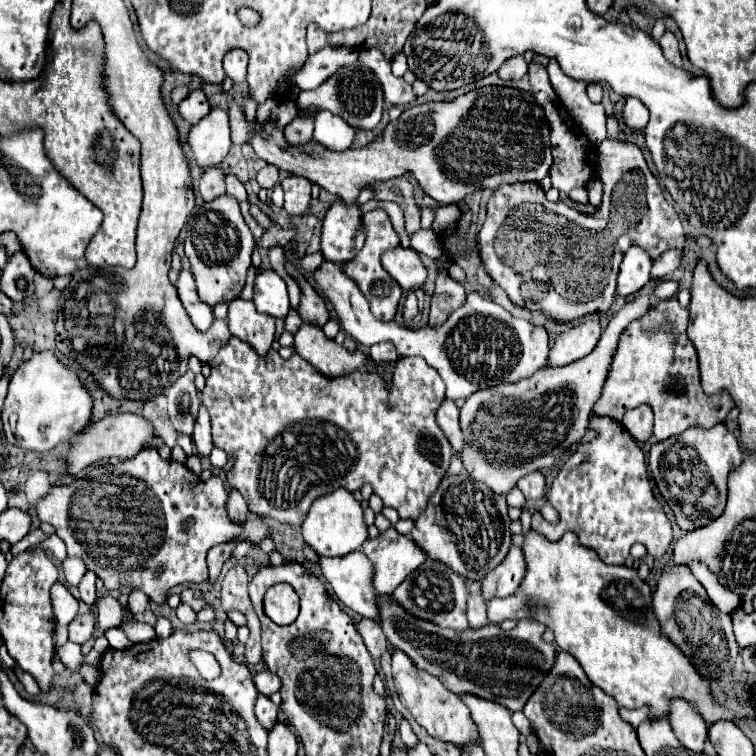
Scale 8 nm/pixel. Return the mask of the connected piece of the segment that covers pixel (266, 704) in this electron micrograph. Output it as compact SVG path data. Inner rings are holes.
M257 696L257 702L255 702L255 716L257 720L265 726L265 728L271 728L275 722L277 722L277 712L279 708L267 698L267 696Z

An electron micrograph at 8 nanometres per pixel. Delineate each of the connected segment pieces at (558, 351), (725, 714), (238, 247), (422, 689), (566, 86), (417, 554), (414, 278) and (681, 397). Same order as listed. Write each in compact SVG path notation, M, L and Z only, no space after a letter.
M595 318L571 326L555 338L555 346L551 348L547 364L565 366L573 360L585 358L595 350L599 338L601 338L601 326L599 320Z
M529 530L529 532L525 532L525 542L523 542L521 550L523 550L525 564L527 564L525 578L523 578L523 582L521 582L521 586L517 588L515 594L503 598L501 602L489 602L489 604L487 604L487 618L489 618L489 622L497 624L497 622L501 622L501 620L505 620L505 618L511 618L511 620L517 620L517 622L519 622L519 620L535 620L535 622L541 622L543 626L551 628L553 634L555 634L555 644L557 644L561 650L569 652L569 654L581 664L581 668L585 670L587 678L589 678L595 686L599 686L605 694L613 696L613 698L619 702L619 706L623 706L623 708L641 708L641 706L649 704L649 706L651 706L651 718L663 718L663 716L667 716L667 712L669 712L669 700L675 698L675 696L681 696L681 698L685 698L689 704L693 704L693 706L697 708L697 712L699 712L709 724L713 724L713 720L733 720L733 722L737 724L739 718L747 718L747 716L751 716L751 718L755 720L753 708L749 708L749 696L721 696L721 694L715 694L715 690L709 688L709 684L707 684L705 680L701 680L701 676L697 676L697 672L693 670L693 666L691 666L689 660L679 662L679 650L673 648L673 644L669 644L669 640L665 640L665 636L661 636L661 628L659 628L659 624L657 624L657 618L653 616L653 610L651 610L651 590L649 590L647 582L643 582L643 580L637 576L637 572L635 572L633 568L627 568L627 566L607 566L607 564L597 556L597 552L593 552L593 550L589 550L589 548L581 548L581 544L577 544L577 536L575 536L573 532L567 532L561 540L551 542L551 540L547 540L543 534L539 534L539 532L535 532L535 530Z
M219 196L189 216L185 224L185 256L189 258L201 302L215 306L219 302L231 302L239 296L245 286L247 268L251 266L253 246L255 240L241 216L239 202L231 196Z
M397 648L393 650L393 678L395 678L395 686L397 686L401 702L433 738L451 742L459 748L463 748L469 742L479 742L477 728L469 716L469 710L461 702L461 698L449 692L435 676L417 668L417 664L413 664L413 660Z
M549 58L547 72L553 90L557 92L557 96L561 98L577 126L585 132L589 140L593 140L593 144L601 144L607 138L607 114L601 104L593 104L587 98L587 84L565 76L565 72L561 72L561 68L557 66L557 60L553 58Z
M393 528L377 538L365 540L361 550L373 564L373 586L379 594L393 594L405 576L427 558L421 546L417 546L409 536L397 534Z
M395 248L381 256L383 268L397 280L405 294L419 290L427 280L427 268L413 248Z
M675 298L657 302L645 318L629 324L629 328L621 334L621 344L613 358L609 380L605 382L593 412L621 422L627 410L649 404L655 412L653 434L657 440L667 440L669 436L677 436L693 426L713 428L723 422L727 412L733 408L733 402L711 400L705 392L701 392L697 354L685 332L687 324L689 310L681 308Z

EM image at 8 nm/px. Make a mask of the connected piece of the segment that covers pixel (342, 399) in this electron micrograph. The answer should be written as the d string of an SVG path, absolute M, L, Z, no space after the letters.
M235 336L229 340L229 344L225 348L221 348L221 352L213 360L209 360L209 366L211 366L211 376L207 378L207 386L203 390L203 400L201 402L205 404L205 408L209 410L209 416L211 416L213 444L223 448L225 452L235 452L237 460L235 460L233 468L227 472L227 482L231 484L231 488L235 488L243 494L249 510L257 516L269 516L277 522L299 526L301 520L305 518L305 512L309 510L309 504L313 504L315 498L325 496L325 494L337 490L339 486L353 492L353 490L359 490L363 484L371 484L373 492L383 500L385 506L395 508L401 518L417 520L421 516L421 512L425 512L425 506L429 504L429 498L433 496L439 482L447 474L449 460L451 460L451 444L443 436L443 432L439 430L439 426L435 422L435 412L437 412L441 400L445 398L445 384L443 384L441 376L437 376L437 370L431 368L425 360L421 360L417 356L415 358L399 358L399 364L395 368L395 376L393 376L393 382L391 382L389 390L387 390L383 378L373 376L369 372L363 372L363 374L357 374L357 376L327 378L327 376L319 374L315 368L311 368L297 354L293 354L289 360L283 360L275 350L269 350L265 356L259 356L253 348L249 348L249 344L245 344L243 340L239 340Z

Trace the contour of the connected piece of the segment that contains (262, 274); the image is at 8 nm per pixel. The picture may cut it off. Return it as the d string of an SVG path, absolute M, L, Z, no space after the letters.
M259 270L255 278L253 302L257 312L271 314L273 318L285 318L289 312L289 296L283 278L275 270Z

